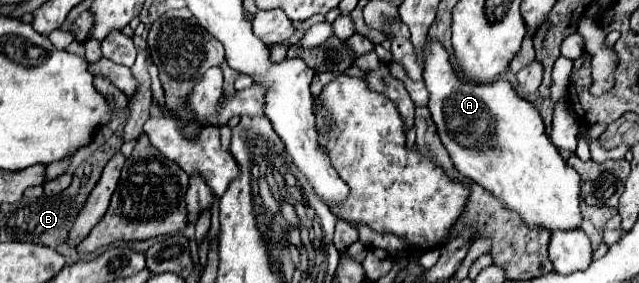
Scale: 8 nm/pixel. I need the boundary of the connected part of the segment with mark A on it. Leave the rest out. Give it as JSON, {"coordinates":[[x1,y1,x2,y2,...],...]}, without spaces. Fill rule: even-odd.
{"coordinates":[[426,39,424,43,424,65,422,79,428,89,428,109,438,129,440,141,446,147,454,167,464,177,482,185,496,199,514,209,524,223,544,227,544,229,578,229,582,223,580,213,580,177,578,173,566,165,560,157,558,149,552,145,550,137,544,131,544,123,536,107,522,99,508,81,500,79,490,85,476,85,456,75,450,65,448,51,440,41]]}

